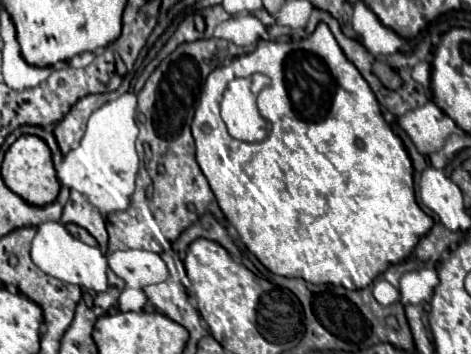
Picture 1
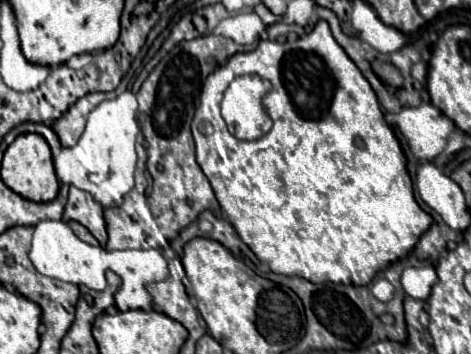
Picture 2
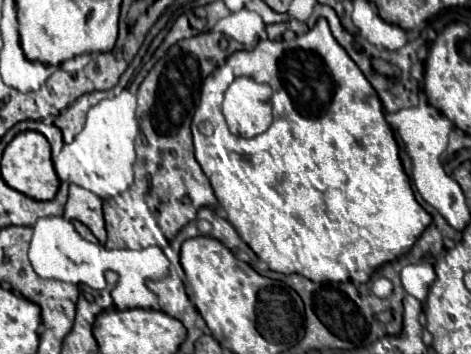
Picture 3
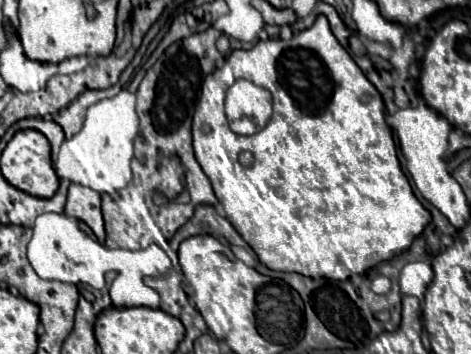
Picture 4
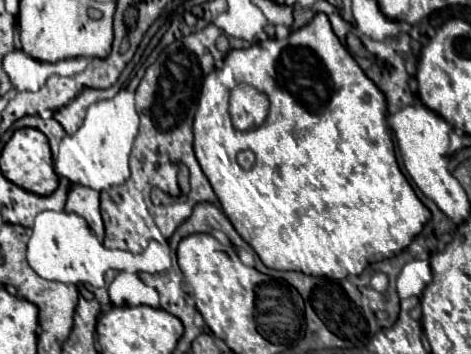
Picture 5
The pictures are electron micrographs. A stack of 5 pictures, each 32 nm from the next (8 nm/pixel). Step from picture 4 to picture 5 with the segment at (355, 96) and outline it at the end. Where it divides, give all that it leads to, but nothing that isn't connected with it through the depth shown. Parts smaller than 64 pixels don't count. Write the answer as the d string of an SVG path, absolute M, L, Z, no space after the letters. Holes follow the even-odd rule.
M316 14L314 20L308 26L304 26L300 30L294 30L288 40L266 40L266 42L258 42L258 44L254 44L246 50L230 50L228 56L226 56L226 62L228 64L224 68L210 72L204 78L200 104L198 104L198 110L196 110L196 116L194 116L194 152L196 152L196 158L198 158L206 178L210 180L210 184L212 184L212 188L214 188L214 192L216 192L220 204L222 204L222 210L228 216L228 220L232 222L236 232L254 248L258 258L272 270L294 270L294 272L302 272L302 274L308 274L308 276L326 276L326 278L342 280L350 274L352 276L362 274L370 264L392 258L398 252L402 252L404 248L408 248L410 242L414 240L414 236L418 236L422 232L424 224L430 220L430 212L418 200L418 196L414 194L410 182L406 180L406 176L398 168L392 134L390 134L390 128L386 124L384 94L372 84L372 80L368 80L368 76L364 76L362 68L356 64L356 60L352 60L350 52L340 44L340 40L336 40L336 34L332 32L328 16ZM236 82L248 82L254 88L260 88L264 94L270 96L268 120L252 132L234 130L232 120L228 116L228 108L226 108L228 106L228 92L236 86ZM240 150L252 150L256 154L256 162L250 170L244 170L236 164L236 154Z

